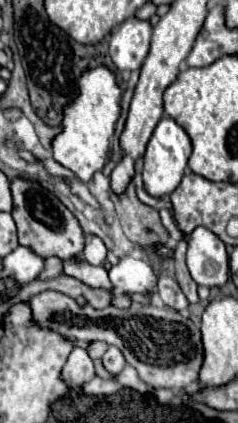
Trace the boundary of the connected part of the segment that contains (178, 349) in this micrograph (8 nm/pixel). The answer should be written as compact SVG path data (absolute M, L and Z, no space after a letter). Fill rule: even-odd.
M45 290L29 300L33 318L45 328L51 328L63 336L75 340L101 340L117 346L125 360L137 370L139 378L153 388L193 388L197 384L203 346L199 328L179 312L171 308L157 308L153 304L133 304L127 310L119 310L117 306L107 306L103 310L93 308L91 304L77 304L75 298Z

